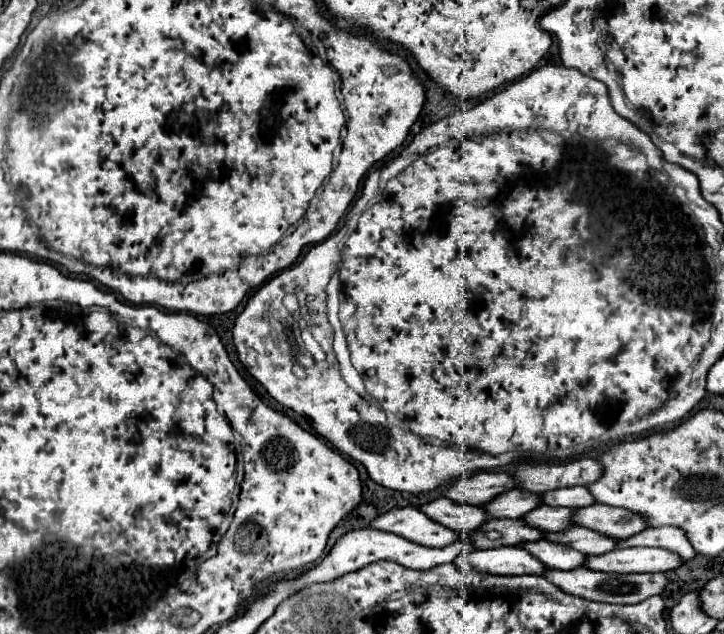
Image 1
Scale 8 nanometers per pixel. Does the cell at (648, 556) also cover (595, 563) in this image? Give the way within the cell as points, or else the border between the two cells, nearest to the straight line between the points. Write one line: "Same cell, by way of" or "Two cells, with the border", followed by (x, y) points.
Same cell, by way of (609, 557)

